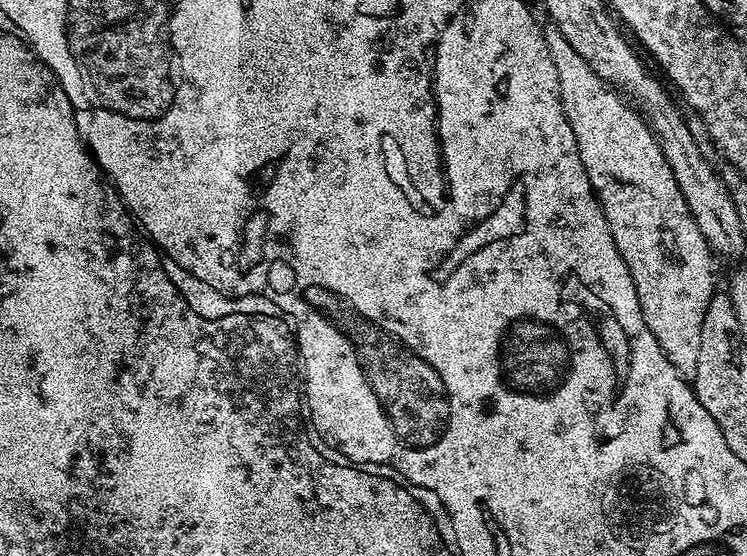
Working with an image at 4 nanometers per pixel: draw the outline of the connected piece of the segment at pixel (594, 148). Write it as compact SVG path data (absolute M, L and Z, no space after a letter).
M555 26L545 27L544 37L550 50L550 58L554 58L554 70L558 70L558 86L566 122L570 122L570 130L574 130L574 142L578 142L578 154L582 158L582 166L586 166L586 178L590 178L590 186L600 199L600 205L606 214L606 226L610 226L610 234L614 238L614 246L618 254L622 254L630 270L630 278L634 278L634 290L638 294L640 308L644 311L646 326L650 334L658 338L662 354L670 358L681 376L695 377L698 345L702 338L702 318L706 318L706 306L710 306L714 291L714 253L706 238L702 238L702 230L698 230L686 206L686 198L674 178L674 170L670 170L670 162L666 162L648 123L615 87L594 74L582 54L578 54L578 50L570 46L559 29Z

